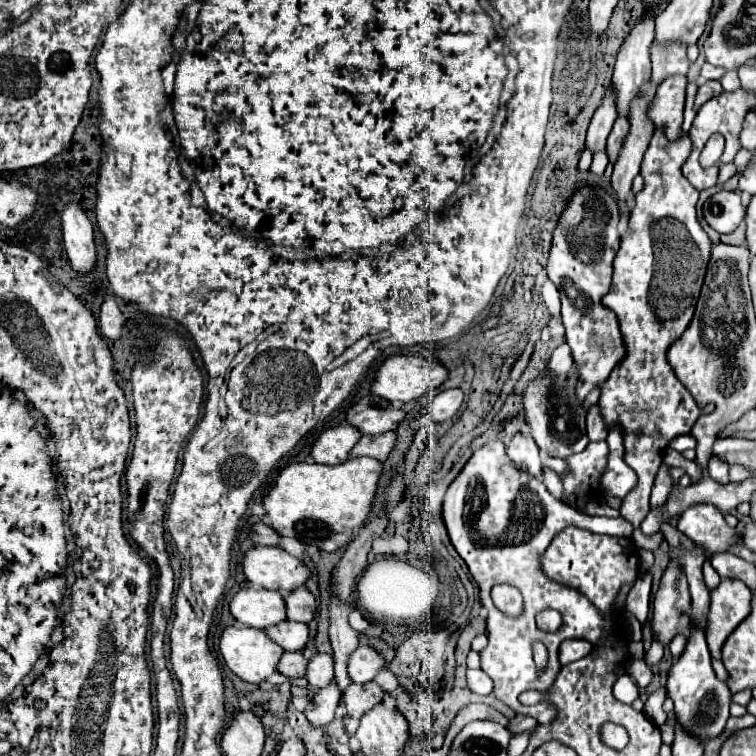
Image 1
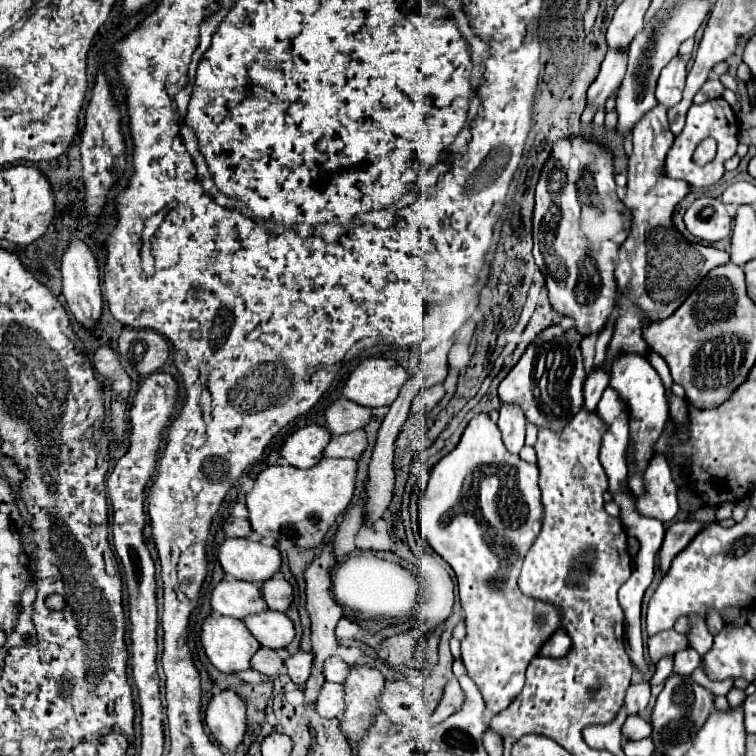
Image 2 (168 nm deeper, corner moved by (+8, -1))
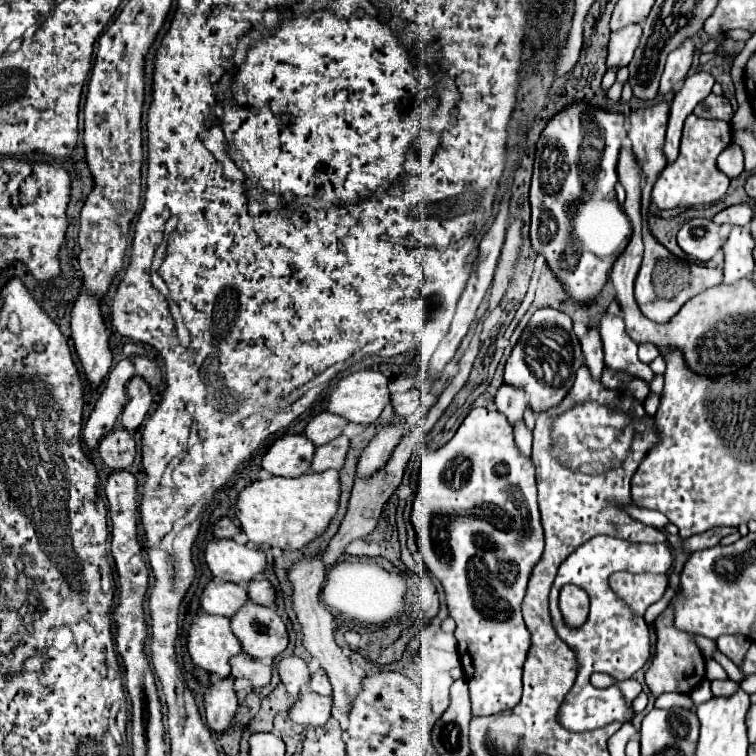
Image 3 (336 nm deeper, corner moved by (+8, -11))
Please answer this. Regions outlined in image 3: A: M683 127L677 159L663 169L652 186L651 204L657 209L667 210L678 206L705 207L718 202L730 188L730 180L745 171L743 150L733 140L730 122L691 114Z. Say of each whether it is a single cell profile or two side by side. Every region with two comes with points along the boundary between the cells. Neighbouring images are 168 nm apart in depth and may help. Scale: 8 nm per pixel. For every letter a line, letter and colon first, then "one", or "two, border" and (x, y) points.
A: two, border (733, 141), (716, 158), (716, 166), (730, 179)

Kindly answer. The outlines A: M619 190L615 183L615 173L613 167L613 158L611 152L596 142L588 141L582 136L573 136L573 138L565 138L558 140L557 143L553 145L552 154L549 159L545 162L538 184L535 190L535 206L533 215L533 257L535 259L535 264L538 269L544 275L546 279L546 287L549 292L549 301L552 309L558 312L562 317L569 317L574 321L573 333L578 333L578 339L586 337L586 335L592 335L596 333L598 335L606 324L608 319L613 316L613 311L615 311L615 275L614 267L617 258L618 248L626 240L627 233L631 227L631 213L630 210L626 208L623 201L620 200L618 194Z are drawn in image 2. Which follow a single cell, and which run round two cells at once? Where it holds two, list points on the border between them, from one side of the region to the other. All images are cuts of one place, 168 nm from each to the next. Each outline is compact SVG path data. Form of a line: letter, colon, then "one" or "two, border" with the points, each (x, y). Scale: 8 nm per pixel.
A: one

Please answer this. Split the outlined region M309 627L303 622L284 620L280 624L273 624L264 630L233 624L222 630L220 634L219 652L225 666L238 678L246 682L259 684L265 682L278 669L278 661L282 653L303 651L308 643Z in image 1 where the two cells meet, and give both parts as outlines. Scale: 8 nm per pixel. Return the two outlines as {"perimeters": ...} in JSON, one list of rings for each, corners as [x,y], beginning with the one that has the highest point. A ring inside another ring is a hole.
{"perimeters":[[[[287,619],[280,624],[264,628],[264,632],[284,651],[297,652],[303,651],[308,643],[308,629],[308,625],[303,622]]],[[[233,624],[222,630],[219,644],[219,652],[225,666],[241,680],[255,684],[265,682],[270,675],[277,672],[279,658],[285,652],[268,637],[264,630],[238,626],[238,624]]]]}

